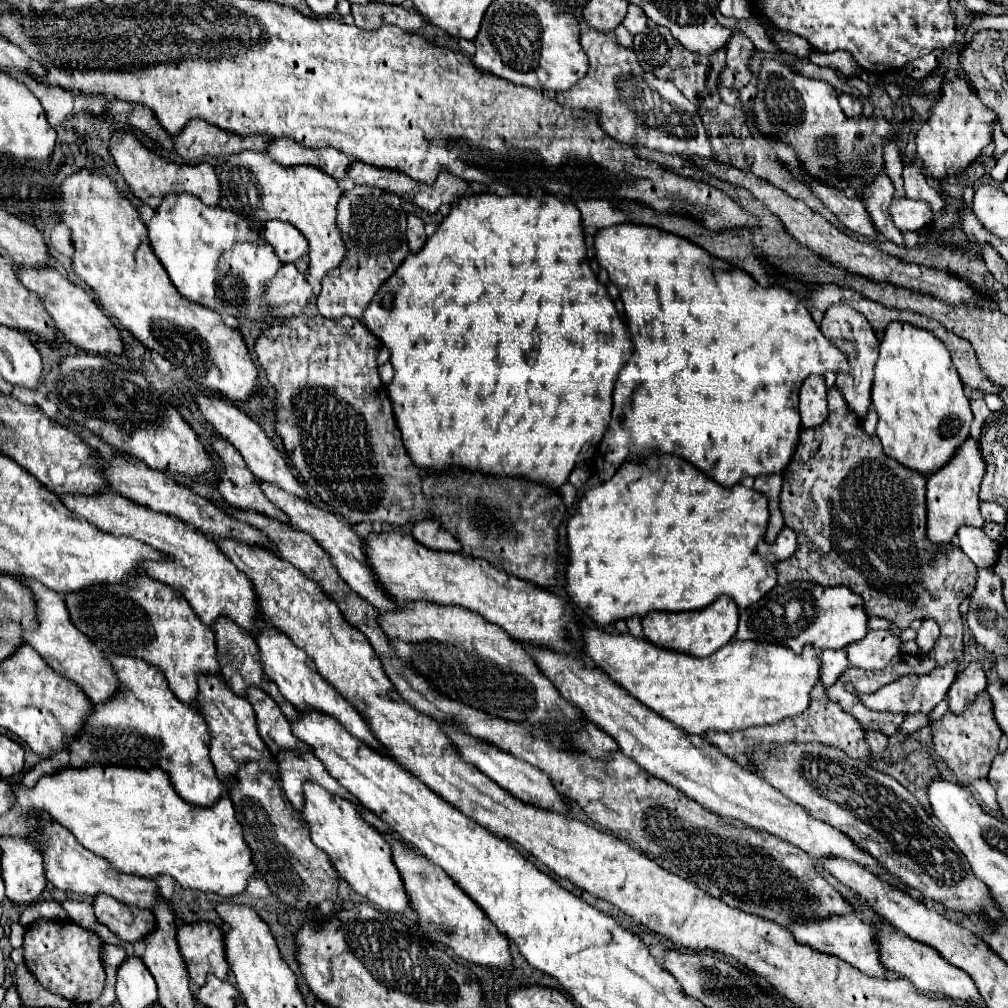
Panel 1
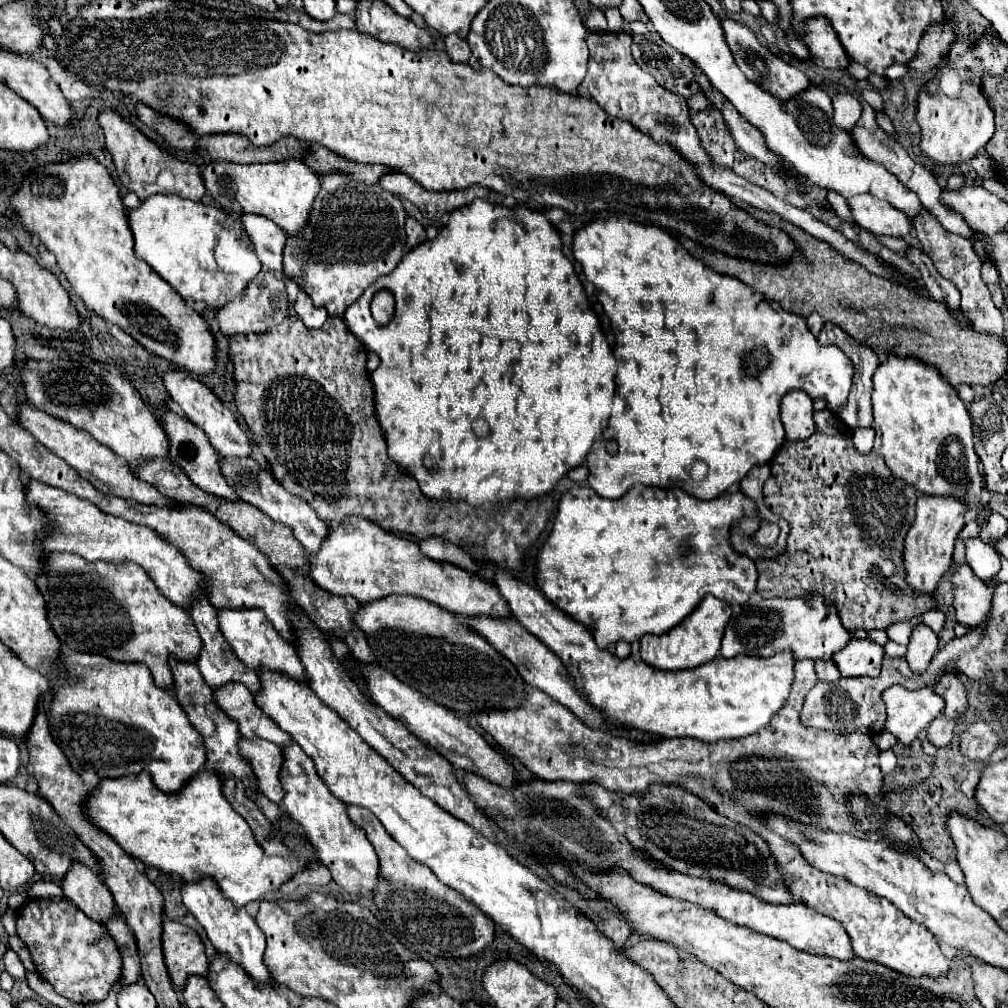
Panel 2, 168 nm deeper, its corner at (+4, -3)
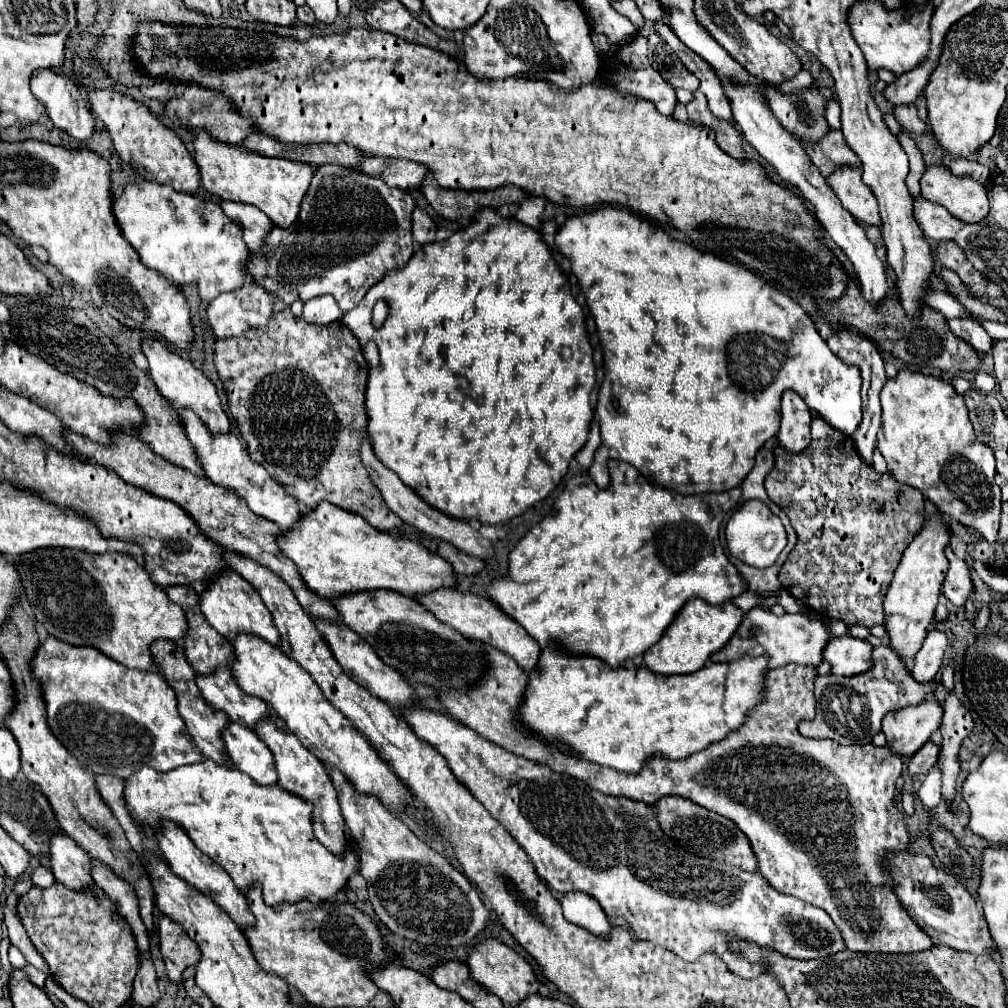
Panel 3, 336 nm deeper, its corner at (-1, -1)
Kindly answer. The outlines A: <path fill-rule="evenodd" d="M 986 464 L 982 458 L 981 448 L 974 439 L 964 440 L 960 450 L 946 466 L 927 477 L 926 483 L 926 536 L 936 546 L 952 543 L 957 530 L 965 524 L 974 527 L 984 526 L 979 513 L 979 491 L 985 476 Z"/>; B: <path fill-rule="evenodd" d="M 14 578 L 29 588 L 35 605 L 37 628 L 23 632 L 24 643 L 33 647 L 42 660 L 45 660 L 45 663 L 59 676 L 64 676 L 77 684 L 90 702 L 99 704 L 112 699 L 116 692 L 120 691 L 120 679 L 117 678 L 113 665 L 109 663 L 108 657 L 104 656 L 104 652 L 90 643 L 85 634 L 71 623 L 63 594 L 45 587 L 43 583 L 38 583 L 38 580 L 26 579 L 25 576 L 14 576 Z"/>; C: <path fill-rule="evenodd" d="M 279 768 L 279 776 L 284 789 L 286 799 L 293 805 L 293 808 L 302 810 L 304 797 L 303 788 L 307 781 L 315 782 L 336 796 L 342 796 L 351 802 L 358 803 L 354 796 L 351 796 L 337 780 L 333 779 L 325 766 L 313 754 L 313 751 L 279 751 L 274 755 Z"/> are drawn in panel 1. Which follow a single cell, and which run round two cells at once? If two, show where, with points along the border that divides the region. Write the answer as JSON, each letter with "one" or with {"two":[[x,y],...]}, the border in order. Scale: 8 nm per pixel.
{"A":"one","B":"one","C":"one"}

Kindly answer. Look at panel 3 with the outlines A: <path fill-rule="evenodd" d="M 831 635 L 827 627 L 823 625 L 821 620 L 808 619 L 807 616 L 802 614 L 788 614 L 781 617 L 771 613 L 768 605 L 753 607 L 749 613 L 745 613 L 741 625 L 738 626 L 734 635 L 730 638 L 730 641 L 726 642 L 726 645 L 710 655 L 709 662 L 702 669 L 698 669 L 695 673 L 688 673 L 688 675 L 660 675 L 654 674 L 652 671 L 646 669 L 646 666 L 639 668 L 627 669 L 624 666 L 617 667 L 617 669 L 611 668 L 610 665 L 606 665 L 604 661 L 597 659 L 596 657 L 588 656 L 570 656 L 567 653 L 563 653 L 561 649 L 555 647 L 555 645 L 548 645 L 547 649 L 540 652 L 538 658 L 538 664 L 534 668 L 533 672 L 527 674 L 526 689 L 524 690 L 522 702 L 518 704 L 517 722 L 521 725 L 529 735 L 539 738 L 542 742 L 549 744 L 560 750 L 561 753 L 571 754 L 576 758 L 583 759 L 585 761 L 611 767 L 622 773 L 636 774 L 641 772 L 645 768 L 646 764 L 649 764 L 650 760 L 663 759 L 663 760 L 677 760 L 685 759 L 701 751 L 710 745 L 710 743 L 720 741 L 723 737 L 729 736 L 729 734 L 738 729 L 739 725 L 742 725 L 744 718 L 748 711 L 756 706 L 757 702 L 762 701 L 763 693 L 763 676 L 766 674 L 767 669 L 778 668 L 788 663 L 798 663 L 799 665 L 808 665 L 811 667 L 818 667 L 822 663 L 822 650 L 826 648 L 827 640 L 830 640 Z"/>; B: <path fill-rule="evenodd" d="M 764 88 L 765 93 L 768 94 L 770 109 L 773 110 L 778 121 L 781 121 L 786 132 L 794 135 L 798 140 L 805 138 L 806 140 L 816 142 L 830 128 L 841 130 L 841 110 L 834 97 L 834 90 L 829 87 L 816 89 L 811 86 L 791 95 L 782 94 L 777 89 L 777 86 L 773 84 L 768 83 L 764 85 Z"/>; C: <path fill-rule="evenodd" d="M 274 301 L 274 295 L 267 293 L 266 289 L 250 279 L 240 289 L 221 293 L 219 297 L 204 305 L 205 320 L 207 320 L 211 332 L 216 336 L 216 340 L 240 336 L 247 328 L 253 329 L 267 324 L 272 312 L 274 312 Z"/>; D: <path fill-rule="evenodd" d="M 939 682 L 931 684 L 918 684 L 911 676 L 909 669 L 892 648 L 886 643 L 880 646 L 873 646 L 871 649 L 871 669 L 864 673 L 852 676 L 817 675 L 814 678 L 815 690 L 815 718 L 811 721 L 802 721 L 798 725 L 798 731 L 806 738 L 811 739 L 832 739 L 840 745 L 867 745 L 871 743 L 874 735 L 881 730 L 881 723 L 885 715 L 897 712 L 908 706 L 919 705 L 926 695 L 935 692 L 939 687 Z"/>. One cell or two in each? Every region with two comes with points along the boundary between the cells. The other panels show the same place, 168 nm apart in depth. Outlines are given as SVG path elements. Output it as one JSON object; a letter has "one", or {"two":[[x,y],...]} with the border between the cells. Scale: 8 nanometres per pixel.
{"A":{"two":[[709,662],[734,660],[744,654],[751,656],[763,655],[766,658],[767,668]]},"B":{"two":[[834,99],[829,100],[823,109],[825,120],[830,127]]},"C":"one","D":"one"}

